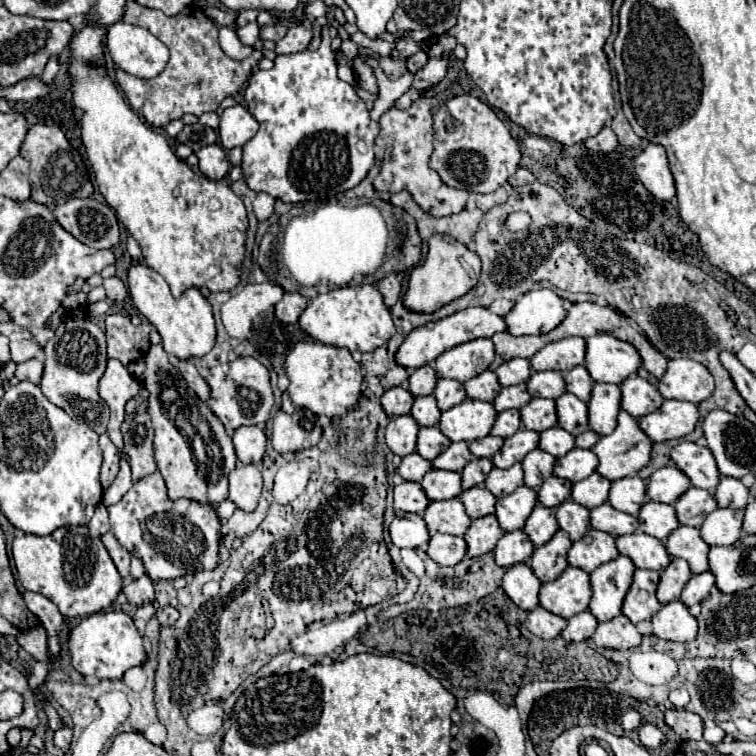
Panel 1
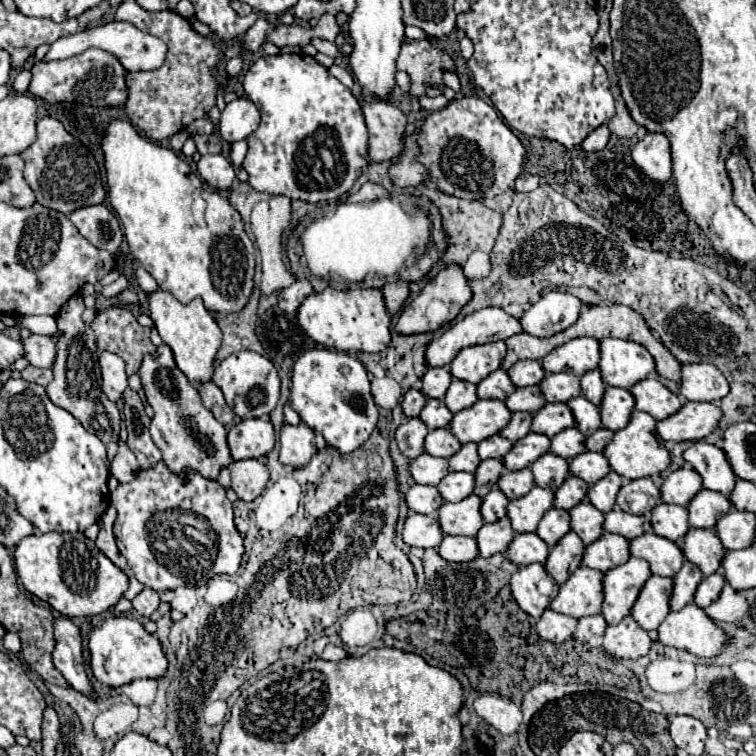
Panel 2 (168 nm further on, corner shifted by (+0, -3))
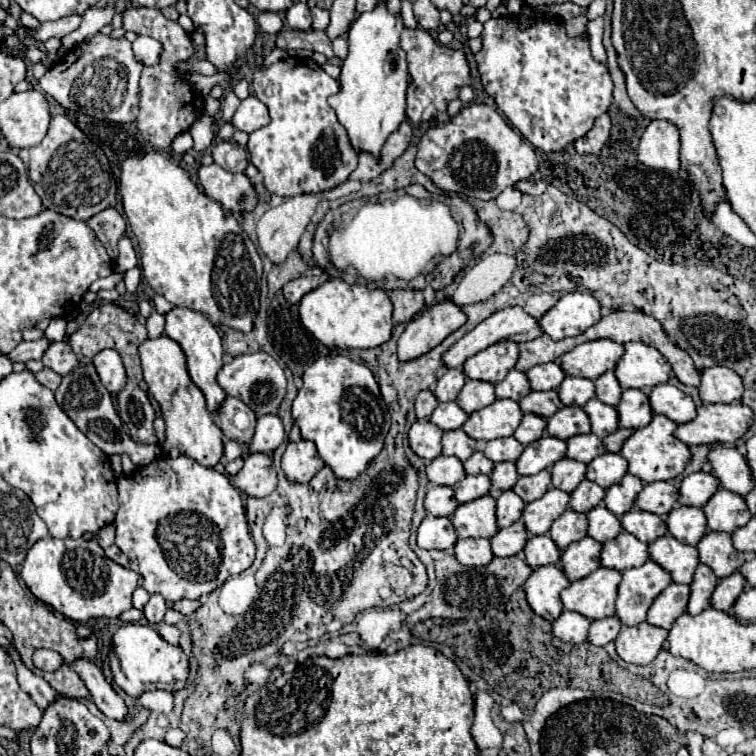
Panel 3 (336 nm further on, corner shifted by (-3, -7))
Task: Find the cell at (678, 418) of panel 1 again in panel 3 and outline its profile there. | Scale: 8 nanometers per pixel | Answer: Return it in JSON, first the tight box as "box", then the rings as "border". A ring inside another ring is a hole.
{"box":[674,401,752,445],"border":[[[740,401],[728,405],[702,405],[698,407],[698,417],[678,425],[674,435],[686,445],[734,443],[744,437],[752,421],[752,409]]]}

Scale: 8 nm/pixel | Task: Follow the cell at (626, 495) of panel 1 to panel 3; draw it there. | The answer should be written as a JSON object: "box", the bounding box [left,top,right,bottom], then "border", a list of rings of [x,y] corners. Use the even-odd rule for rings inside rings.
{"box":[636,481,678,515],"border":[[[668,481],[648,483],[636,499],[636,507],[656,515],[668,515],[678,505],[678,487]]]}

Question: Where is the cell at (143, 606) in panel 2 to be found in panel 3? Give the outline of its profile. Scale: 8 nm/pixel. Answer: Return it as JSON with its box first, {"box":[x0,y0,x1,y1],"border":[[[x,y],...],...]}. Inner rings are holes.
{"box":[144,595,166,625],"border":[[[152,595],[150,601],[146,603],[144,607],[144,617],[148,619],[148,623],[156,625],[164,619],[164,613],[166,613],[166,601],[162,595]]]}

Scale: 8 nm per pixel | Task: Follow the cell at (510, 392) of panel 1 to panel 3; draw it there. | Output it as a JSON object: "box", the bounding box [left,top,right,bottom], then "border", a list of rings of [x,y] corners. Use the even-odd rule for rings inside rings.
{"box":[520,391,564,417],"border":[[[532,391],[530,395],[526,395],[520,401],[520,407],[524,413],[534,413],[540,417],[552,417],[560,407],[564,407],[560,403],[560,397],[556,391]]]}

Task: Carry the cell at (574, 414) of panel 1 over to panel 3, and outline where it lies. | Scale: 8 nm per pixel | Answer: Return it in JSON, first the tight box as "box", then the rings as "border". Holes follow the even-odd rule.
{"box":[584,399,618,439],"border":[[[590,399],[584,405],[584,411],[592,421],[592,433],[596,433],[600,439],[618,429],[618,411],[612,405],[606,405],[598,399]]]}

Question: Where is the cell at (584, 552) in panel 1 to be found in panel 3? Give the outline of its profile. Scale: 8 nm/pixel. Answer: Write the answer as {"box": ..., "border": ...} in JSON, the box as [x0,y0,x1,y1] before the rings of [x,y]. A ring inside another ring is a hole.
{"box":[602,531,650,571],"border":[[[626,531],[620,533],[616,539],[604,543],[602,549],[602,567],[610,567],[618,571],[640,567],[648,559],[650,559],[648,545]]]}

